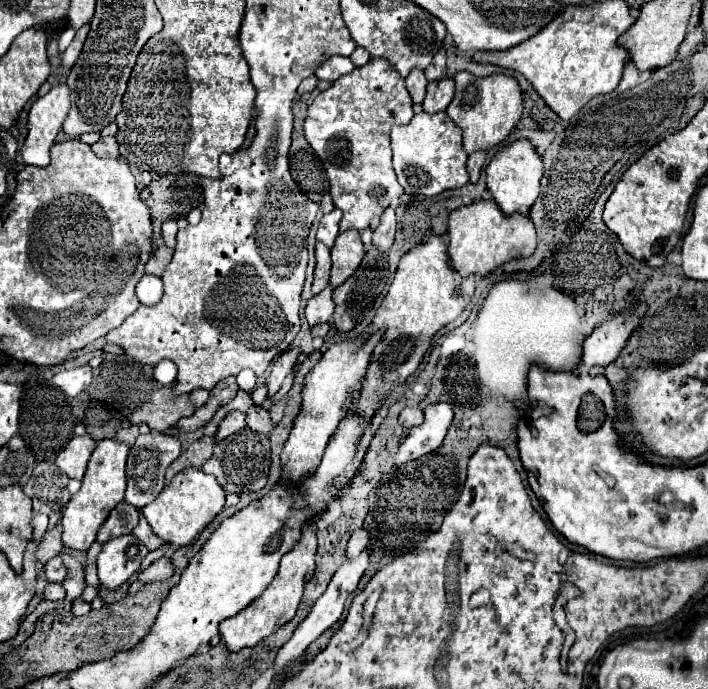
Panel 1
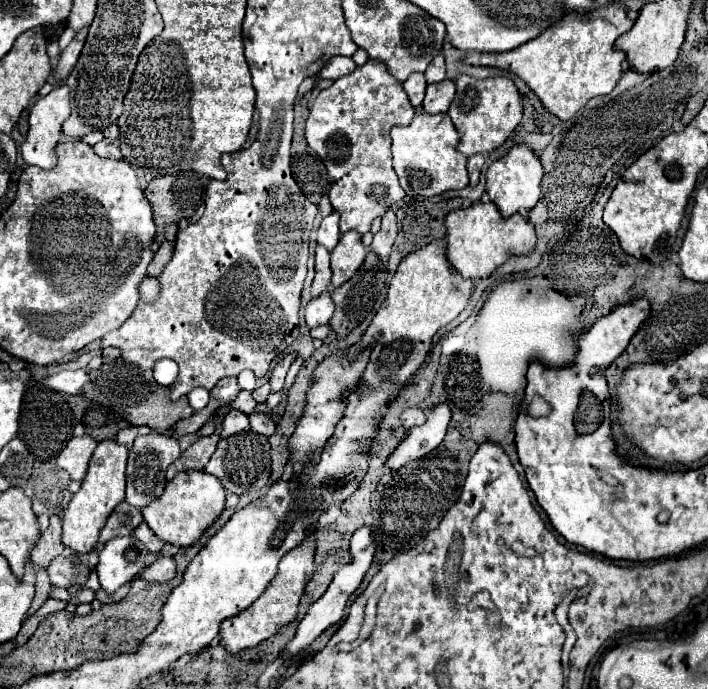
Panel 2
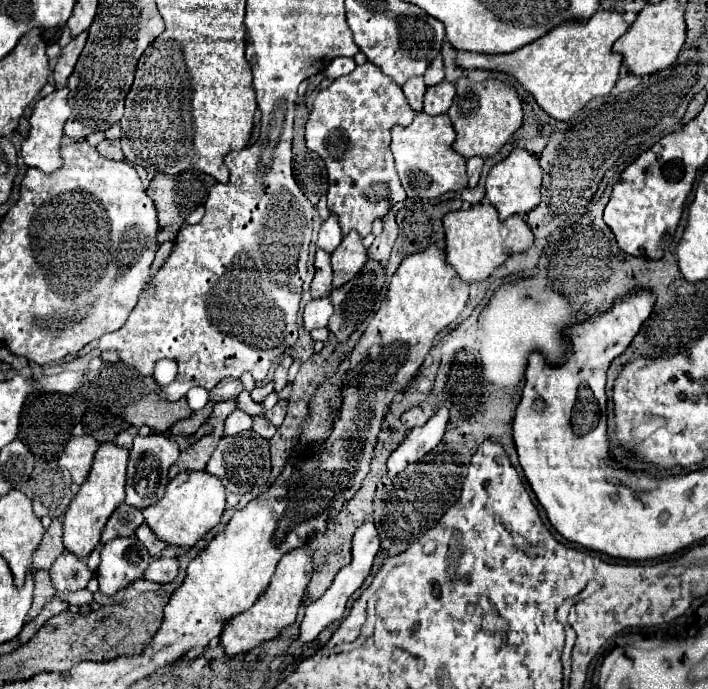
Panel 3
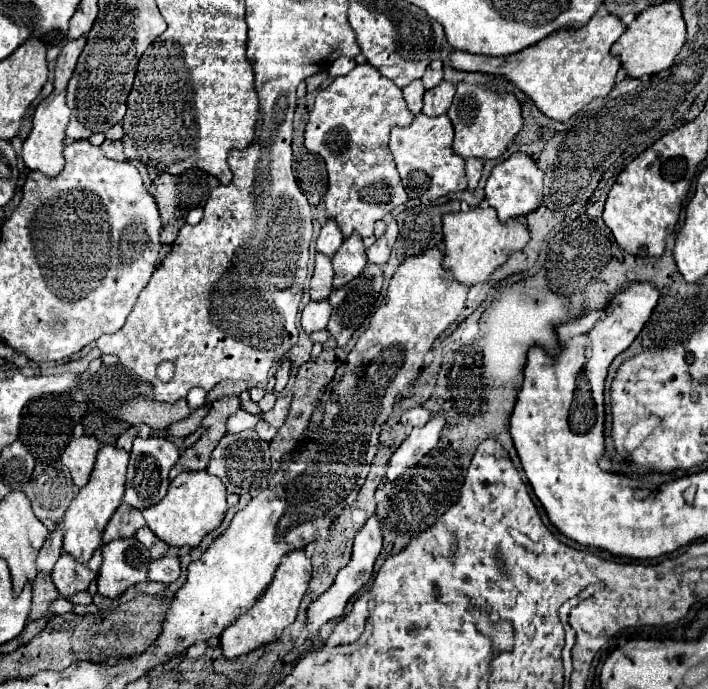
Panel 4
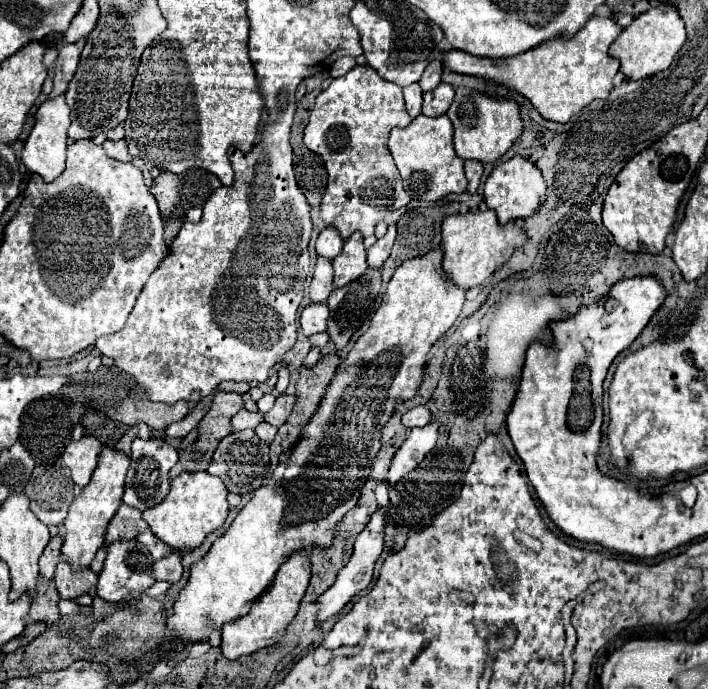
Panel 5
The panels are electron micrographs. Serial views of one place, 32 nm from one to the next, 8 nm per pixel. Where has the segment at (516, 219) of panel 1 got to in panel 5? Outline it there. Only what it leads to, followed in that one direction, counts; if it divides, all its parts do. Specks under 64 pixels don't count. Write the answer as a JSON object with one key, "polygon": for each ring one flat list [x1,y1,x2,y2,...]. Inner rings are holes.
{"polygon":[[476,210,468,214,446,216,442,222,442,248,444,248,442,268,458,288,470,290,474,286,484,284,494,274,494,270,502,266,512,256,512,252,520,248,524,242,526,242,524,230,518,228,516,222,500,226,492,210,484,212]]}

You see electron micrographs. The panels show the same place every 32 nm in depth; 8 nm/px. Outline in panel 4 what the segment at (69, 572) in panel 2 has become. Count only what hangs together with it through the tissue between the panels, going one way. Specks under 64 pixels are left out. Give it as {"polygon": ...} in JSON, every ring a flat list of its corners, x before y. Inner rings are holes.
{"polygon":[[62,554,54,566,52,580,54,580,54,586,60,592,60,596,68,598,76,592,88,590,88,586,92,582,96,582,96,574,88,566,78,564,72,556]]}

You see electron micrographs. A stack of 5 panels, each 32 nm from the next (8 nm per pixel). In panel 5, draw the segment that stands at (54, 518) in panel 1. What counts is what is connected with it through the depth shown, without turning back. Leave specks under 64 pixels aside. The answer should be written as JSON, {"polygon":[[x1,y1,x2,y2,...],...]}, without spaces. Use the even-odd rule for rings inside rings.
{"polygon":[[56,536,48,542,48,548,40,556,40,574,42,574,44,580,54,580,56,564,60,560,60,546,62,546,62,538]]}

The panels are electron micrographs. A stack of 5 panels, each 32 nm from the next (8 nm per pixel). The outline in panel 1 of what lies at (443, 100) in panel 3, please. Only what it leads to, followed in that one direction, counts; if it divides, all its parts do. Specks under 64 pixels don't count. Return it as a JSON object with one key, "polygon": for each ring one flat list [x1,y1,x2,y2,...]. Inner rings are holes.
{"polygon":[[444,78,440,82,430,82,422,108,428,114,444,112,448,108,448,104,452,102,452,98,454,98,454,80,452,78]]}

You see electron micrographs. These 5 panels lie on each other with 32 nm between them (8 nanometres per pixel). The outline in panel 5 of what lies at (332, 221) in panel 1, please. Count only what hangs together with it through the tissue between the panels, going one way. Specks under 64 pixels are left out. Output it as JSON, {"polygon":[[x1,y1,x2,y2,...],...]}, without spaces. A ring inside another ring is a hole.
{"polygon":[[322,228,318,240,316,240,316,252,322,258,334,260,340,252,342,252,342,244,344,240,340,240,340,234,332,228]]}

